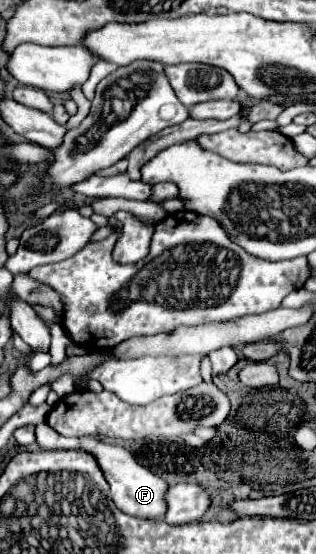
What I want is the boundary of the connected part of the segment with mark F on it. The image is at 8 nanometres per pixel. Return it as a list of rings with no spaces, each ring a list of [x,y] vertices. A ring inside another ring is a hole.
[[[37,424],[37,444],[45,450],[57,450],[57,448],[81,448],[81,450],[89,450],[93,452],[93,456],[97,458],[109,486],[111,486],[111,498],[113,502],[119,506],[121,512],[131,514],[131,516],[139,516],[139,518],[159,518],[167,512],[165,506],[165,492],[169,490],[169,484],[165,480],[161,480],[157,474],[153,474],[149,468],[145,468],[143,464],[139,464],[135,460],[135,456],[117,444],[105,444],[97,438],[91,436],[81,436],[81,438],[65,438],[59,432],[55,432],[49,424]]]

